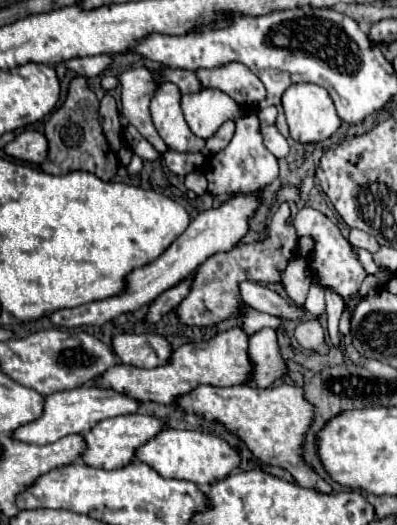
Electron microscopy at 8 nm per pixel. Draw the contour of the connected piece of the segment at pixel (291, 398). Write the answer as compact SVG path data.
M201 385L195 391L179 397L179 409L185 413L201 413L205 419L221 421L229 431L239 435L253 455L261 463L285 467L301 487L311 487L323 493L329 493L329 483L321 479L311 465L303 459L303 443L305 433L311 429L315 419L315 407L303 395L301 387L295 385L279 385L279 387L251 387L251 385L235 385L235 387L211 387Z

